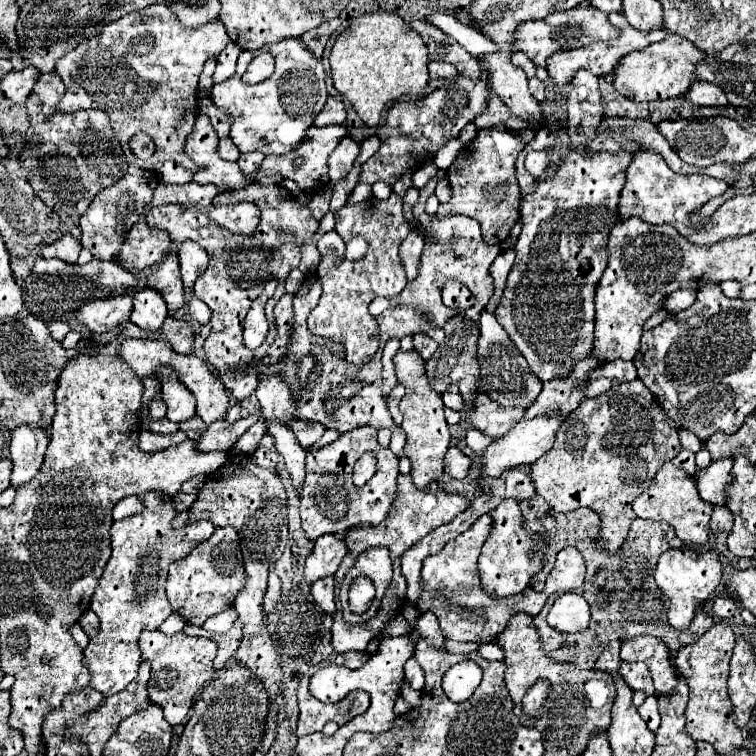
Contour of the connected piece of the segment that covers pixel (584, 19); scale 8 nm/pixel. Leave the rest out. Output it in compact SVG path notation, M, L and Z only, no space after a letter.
M579 5L569 11L561 13L551 13L545 19L539 21L523 21L517 31L515 31L515 45L519 51L523 51L535 65L545 67L545 61L549 55L555 51L569 51L569 49L579 49L587 43L599 41L601 39L615 39L619 31L609 23L607 15L603 11L597 11L591 5Z

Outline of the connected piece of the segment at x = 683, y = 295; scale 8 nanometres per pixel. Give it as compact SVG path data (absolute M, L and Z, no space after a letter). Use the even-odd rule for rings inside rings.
M681 289L681 291L675 291L669 299L665 299L663 307L669 313L679 313L679 311L691 307L695 303L695 299L697 299L697 291L693 291L693 289Z

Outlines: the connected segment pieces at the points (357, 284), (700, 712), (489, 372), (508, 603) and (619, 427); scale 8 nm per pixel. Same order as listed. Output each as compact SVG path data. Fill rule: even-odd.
M391 193L389 199L367 199L357 205L345 205L335 213L335 230L348 242L352 235L360 235L369 243L367 253L357 261L339 261L333 255L323 257L317 269L323 293L317 307L309 313L307 327L313 335L333 339L345 347L345 359L357 367L365 365L379 349L379 327L369 313L369 303L375 297L393 297L407 285L405 271L399 259L399 245L409 235L411 227L403 215L403 199Z
M717 623L713 625L697 643L683 647L675 655L675 665L685 677L689 685L689 703L685 709L687 717L687 735L695 741L711 743L717 753L733 755L737 747L741 749L741 729L733 721L733 705L727 693L727 677L729 677L729 659L735 645L735 633L729 625Z
M483 311L481 319L479 319L479 351L477 351L477 359L479 359L479 371L481 371L481 385L487 391L489 397L493 397L493 401L501 403L503 407L529 407L533 403L533 399L537 399L537 395L541 393L541 381L537 379L537 375L533 375L533 371L529 371L529 365L525 361L525 357L517 351L517 347L513 345L513 341L509 339L509 335L505 333L505 329L499 325L499 321L495 319L493 313Z
M481 515L465 533L461 533L457 539L449 541L437 555L431 555L425 559L421 569L421 583L423 591L419 595L417 609L419 613L435 613L439 619L439 627L445 635L445 639L453 641L473 641L473 643L489 643L497 641L497 637L507 627L509 619L515 613L527 613L535 617L547 597L545 593L537 593L531 587L527 587L519 595L513 595L509 599L495 599L483 593L479 585L479 571L477 571L477 559L481 553L483 543L487 541L493 527L493 519L489 515Z
M635 379L621 383L617 387L611 387L609 391L601 393L595 399L583 399L581 405L569 413L557 431L557 439L551 451L547 451L537 463L531 465L533 471L533 483L537 493L555 509L561 513L589 507L601 517L601 527L597 535L597 547L613 555L627 539L629 527L635 519L633 513L633 501L641 493L645 493L659 467L667 461L671 461L681 451L679 445L679 433L677 429L669 427L669 419L665 419L665 413L661 411L661 405L653 395L647 391L647 387Z

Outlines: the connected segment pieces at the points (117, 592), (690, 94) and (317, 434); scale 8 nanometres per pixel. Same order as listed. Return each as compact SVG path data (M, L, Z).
M149 493L143 495L143 503L143 513L113 523L113 553L91 599L91 609L99 617L101 627L99 635L91 639L85 649L85 665L93 675L89 687L105 697L123 691L123 687L137 675L137 667L141 663L141 653L137 649L139 633L159 627L173 613L173 607L165 595L167 567L173 561L187 557L191 549L207 541L215 531L209 521L195 521L181 529L173 529L171 523L177 513L173 511L171 497Z
M707 81L693 83L693 87L687 91L685 97L697 105L729 105L725 93L717 85Z
M295 419L295 423L291 425L291 431L295 433L301 447L309 449L315 441L321 439L321 435L325 433L325 427L321 427L321 423L309 423L303 419Z

